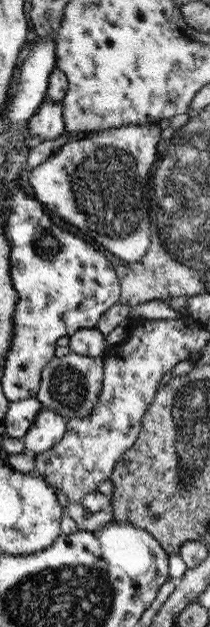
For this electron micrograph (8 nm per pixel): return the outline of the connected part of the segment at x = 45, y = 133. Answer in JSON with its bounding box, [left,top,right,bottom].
[28,96,66,142]

